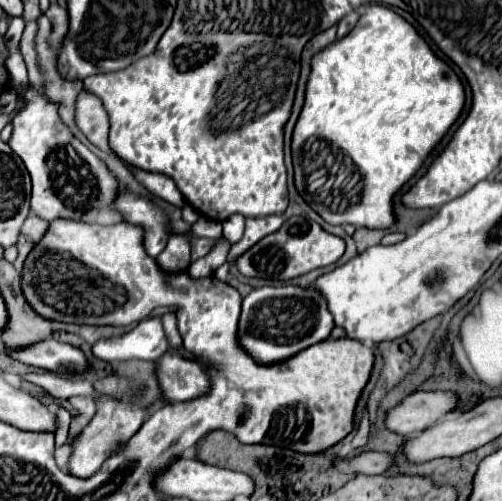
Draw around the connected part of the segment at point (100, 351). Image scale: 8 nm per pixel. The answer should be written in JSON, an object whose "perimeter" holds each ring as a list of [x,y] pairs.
{"perimeter":[[[160,318],[142,320],[136,328],[122,336],[102,338],[92,346],[92,352],[100,360],[158,360],[168,350],[168,342],[162,330]]]}

